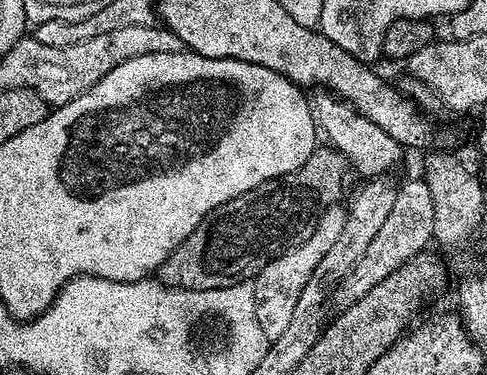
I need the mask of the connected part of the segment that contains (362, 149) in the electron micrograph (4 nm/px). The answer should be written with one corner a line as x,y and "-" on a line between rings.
316,87
314,92
310,97
311,113
315,115
318,131
327,135
326,143
346,156
352,169
358,175
360,172
363,178
382,177
390,173
390,168
399,160
400,144
389,138
389,134
385,134
381,126
369,122
369,118
365,118
365,114
357,111
352,104
339,99
334,92
320,87

